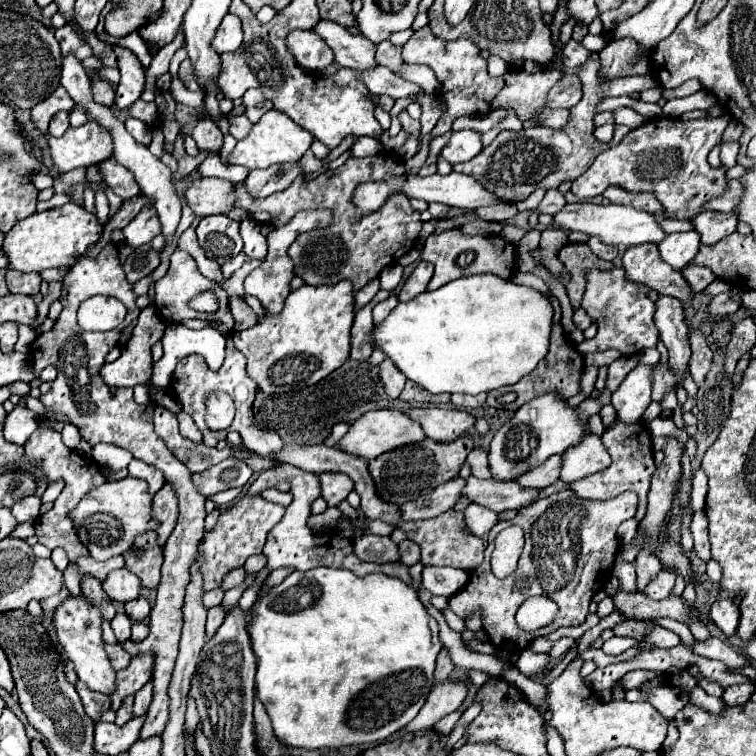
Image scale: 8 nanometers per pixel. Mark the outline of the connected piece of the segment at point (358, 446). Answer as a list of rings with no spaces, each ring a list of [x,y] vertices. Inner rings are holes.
[[[374,410],[364,416],[360,416],[348,430],[348,434],[338,442],[338,448],[342,448],[348,454],[360,456],[364,460],[374,460],[382,452],[388,452],[392,448],[400,448],[404,444],[416,444],[420,440],[426,440],[424,430],[418,422],[414,422],[410,416],[398,412],[398,410]]]

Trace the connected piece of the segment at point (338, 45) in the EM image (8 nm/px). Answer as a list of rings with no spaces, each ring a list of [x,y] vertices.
[[[318,20],[314,32],[334,50],[336,64],[360,70],[376,66],[374,44],[368,42],[364,36],[354,36],[344,26],[332,20]]]

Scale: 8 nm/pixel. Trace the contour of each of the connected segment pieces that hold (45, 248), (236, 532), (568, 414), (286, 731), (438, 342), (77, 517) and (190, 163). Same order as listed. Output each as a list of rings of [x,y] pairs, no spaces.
[[[68,202],[60,208],[52,208],[46,212],[36,212],[20,222],[4,234],[2,252],[8,258],[8,270],[18,272],[42,272],[46,268],[56,266],[72,266],[84,250],[100,238],[102,226],[96,216],[86,212],[82,206]]]
[[[244,496],[240,500],[234,500],[234,504],[224,512],[216,528],[212,532],[206,532],[200,544],[200,550],[204,552],[204,564],[202,564],[202,574],[204,574],[204,590],[218,588],[222,582],[222,576],[246,562],[248,556],[252,554],[262,554],[262,548],[266,544],[268,532],[282,520],[284,508],[280,504],[268,502],[262,496]]]
[[[556,394],[538,396],[532,402],[524,404],[514,414],[514,418],[494,434],[490,442],[490,452],[488,452],[492,478],[516,480],[520,474],[542,464],[548,456],[560,454],[566,448],[578,444],[584,432],[588,432],[588,426],[580,424],[576,410],[566,408],[562,398],[558,398]]]
[[[312,568],[306,572],[292,572],[284,578],[284,582],[276,588],[272,588],[256,606],[256,618],[248,626],[252,648],[258,658],[258,670],[256,670],[256,688],[258,698],[266,706],[266,712],[272,720],[274,734],[294,748],[304,750],[320,750],[320,748],[346,748],[346,746],[358,746],[358,744],[372,744],[386,740],[390,734],[406,726],[416,718],[420,708],[424,706],[428,692],[434,686],[434,668],[442,644],[439,639],[439,628],[436,620],[426,612],[424,604],[418,600],[418,594],[414,588],[404,584],[400,578],[386,576],[382,572],[372,572],[366,576],[356,576],[350,570],[338,570],[338,568]]]
[[[474,274],[448,282],[434,292],[422,292],[410,302],[400,302],[390,316],[374,328],[372,344],[380,346],[398,370],[432,394],[480,394],[516,384],[548,354],[552,332],[552,304],[540,290],[492,274]]]
[[[130,476],[90,490],[72,510],[72,520],[82,544],[90,550],[94,560],[108,560],[112,556],[124,554],[136,536],[156,530],[158,522],[152,516],[152,494],[148,492],[148,484]]]
[[[200,152],[196,158],[186,156],[182,162],[178,162],[178,170],[172,173],[173,180],[178,180],[180,176],[190,176],[192,172],[196,174],[196,168],[198,168],[198,164],[200,164],[204,158],[206,158],[206,152]]]

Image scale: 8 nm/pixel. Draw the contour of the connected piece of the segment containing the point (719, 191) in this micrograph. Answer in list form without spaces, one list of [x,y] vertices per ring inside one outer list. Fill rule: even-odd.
[[[656,116],[630,130],[618,146],[602,150],[592,166],[574,180],[572,192],[578,198],[602,194],[608,186],[620,186],[628,192],[654,192],[670,220],[692,220],[704,210],[704,204],[722,196],[728,186],[726,168],[712,168],[706,160],[712,146],[722,142],[722,132],[730,118],[680,120]]]

